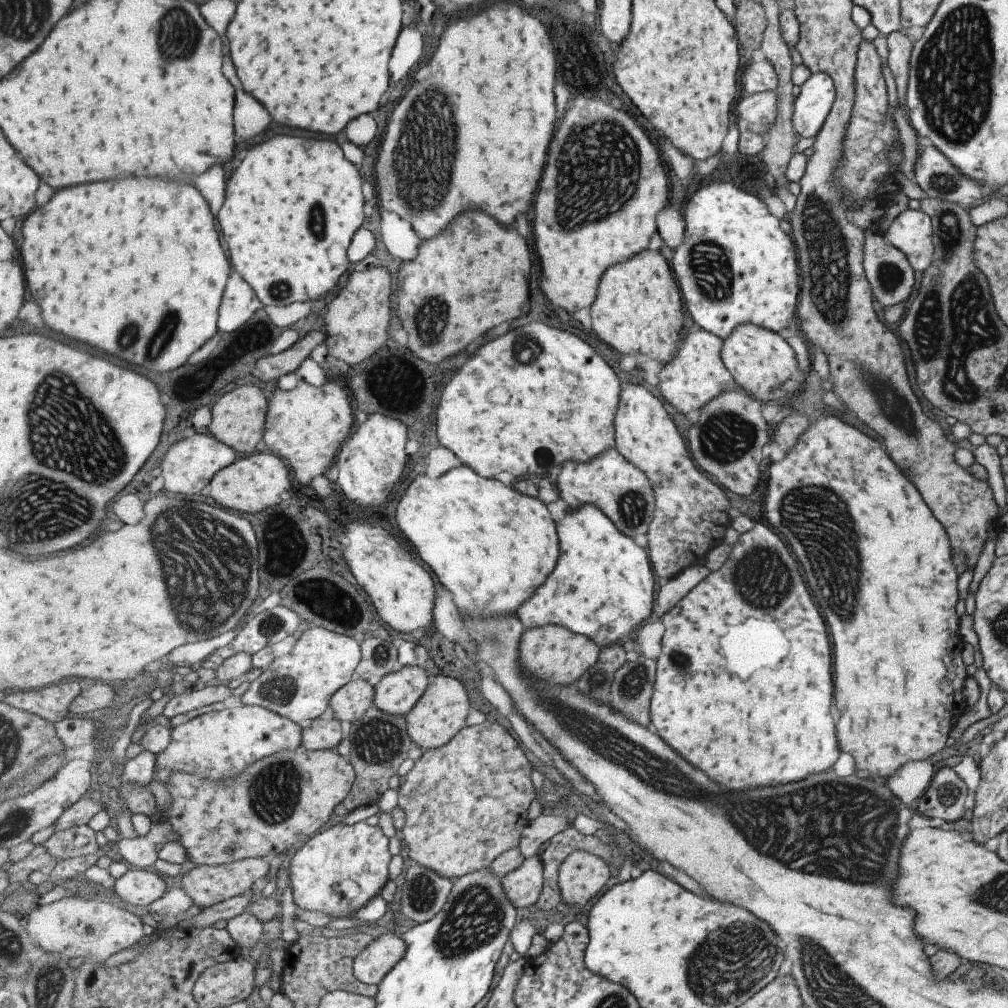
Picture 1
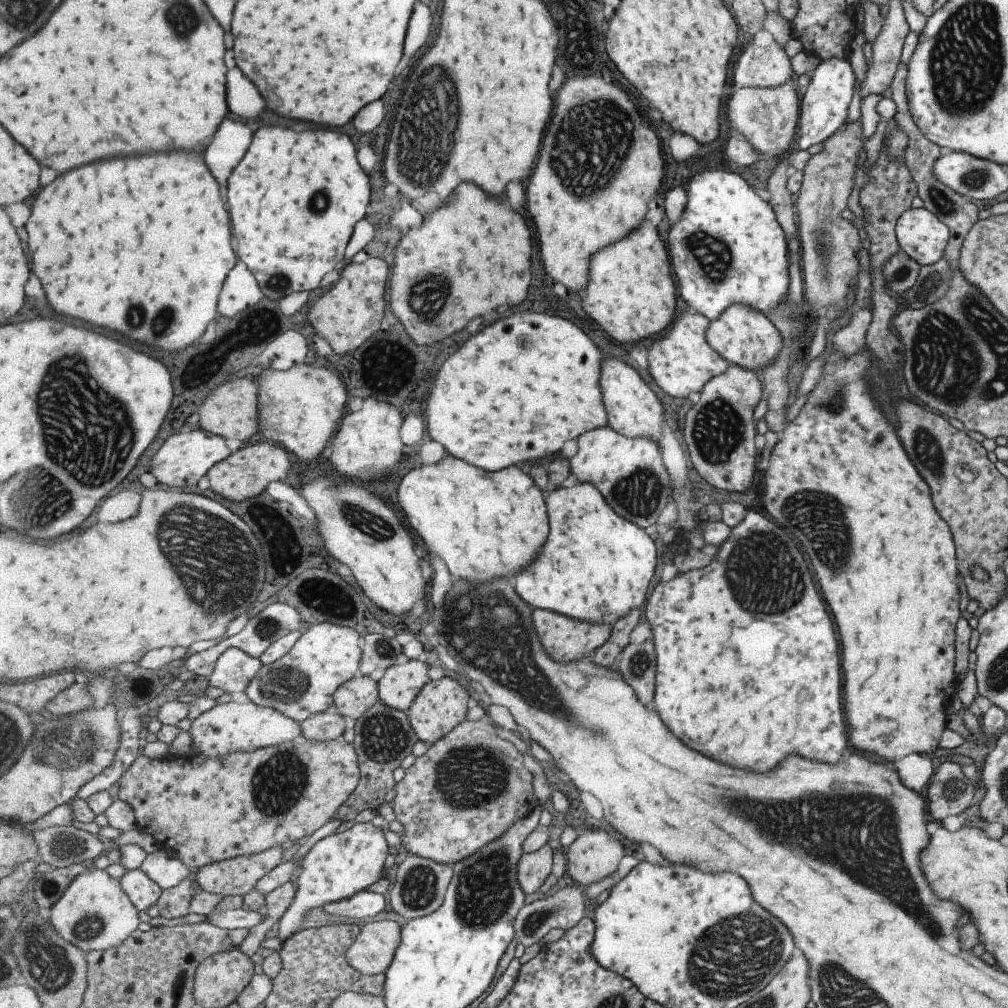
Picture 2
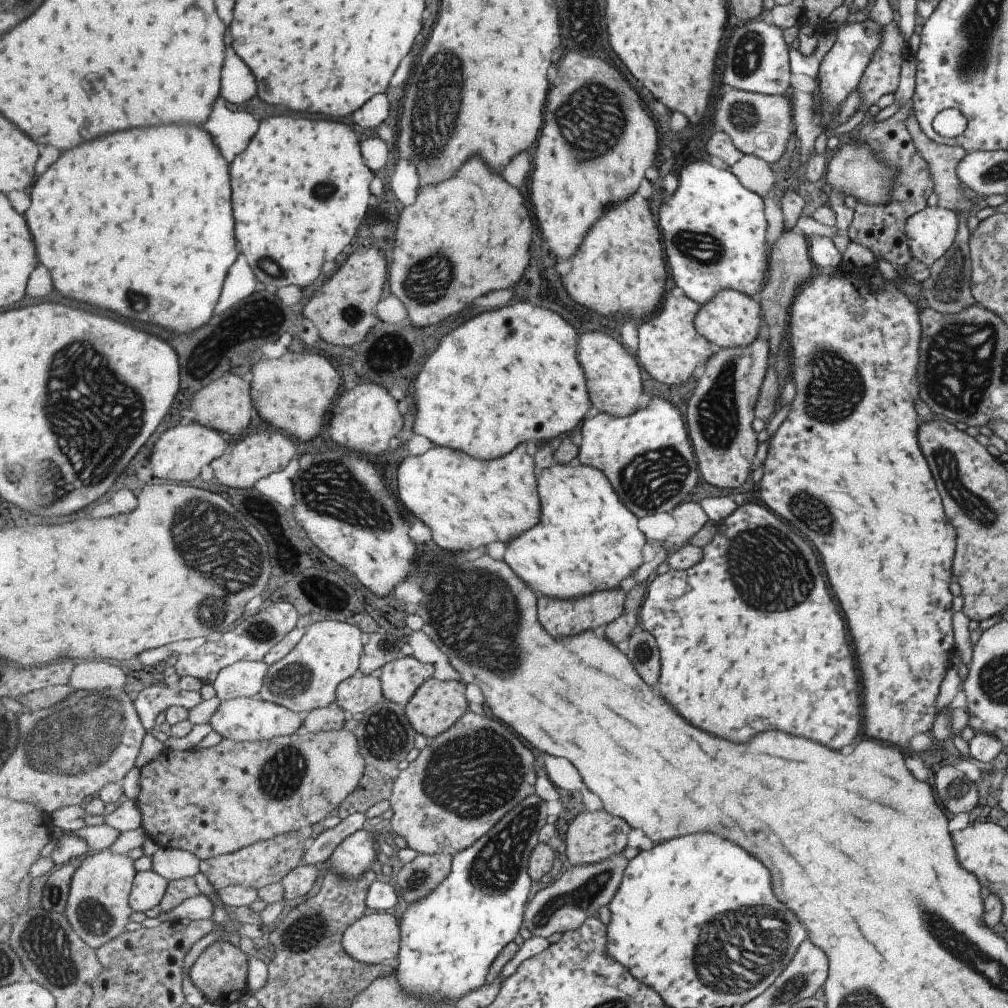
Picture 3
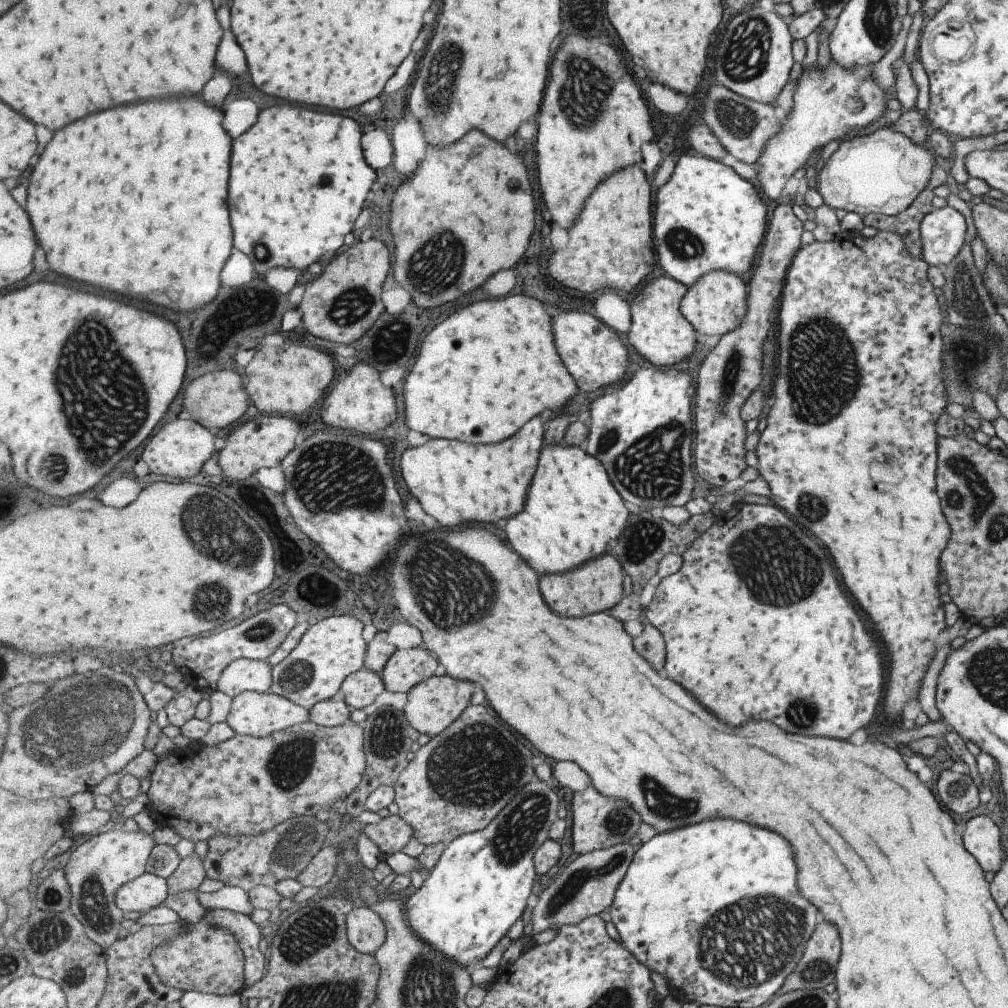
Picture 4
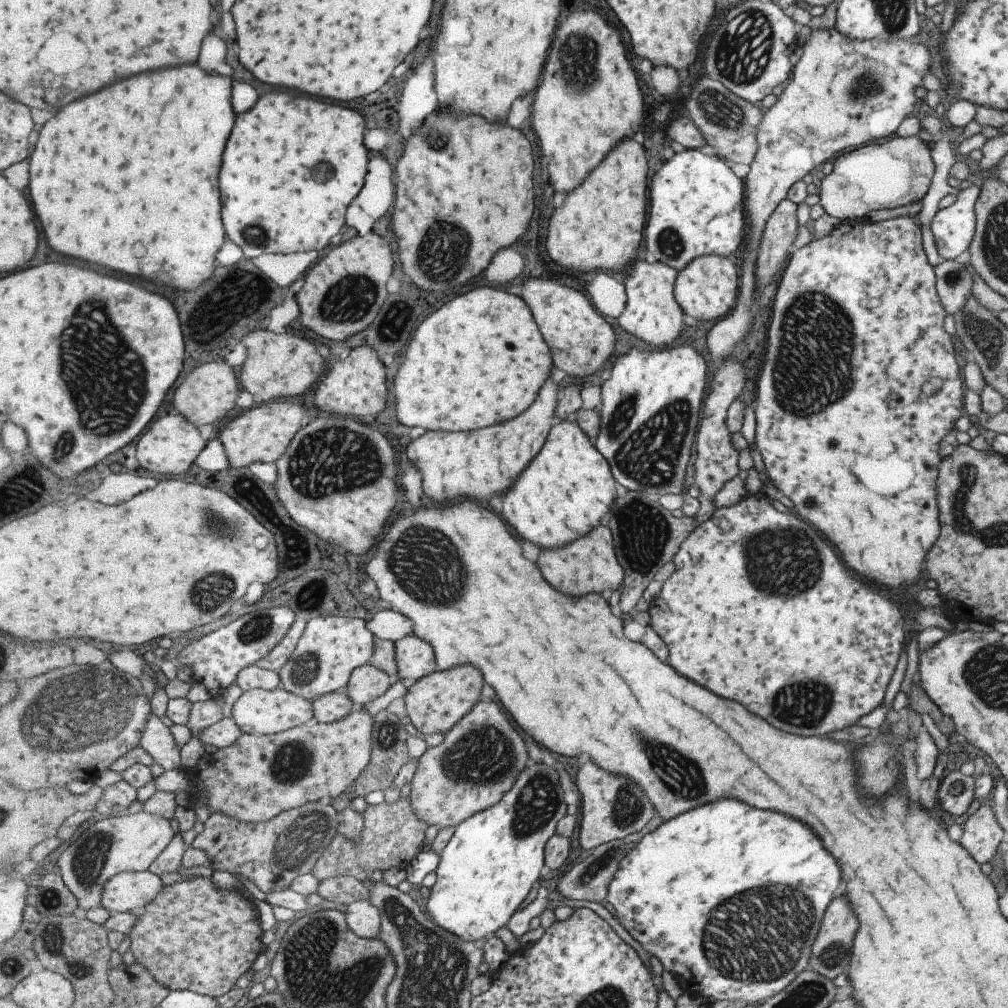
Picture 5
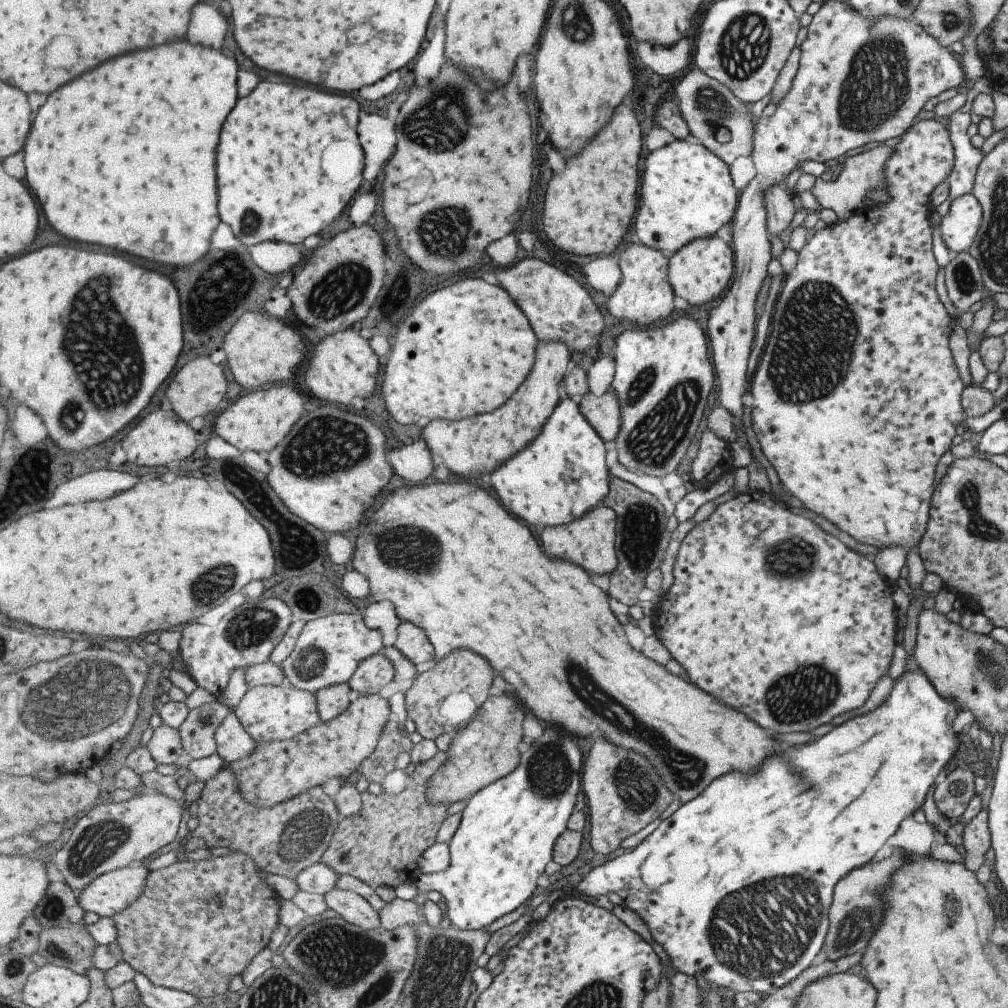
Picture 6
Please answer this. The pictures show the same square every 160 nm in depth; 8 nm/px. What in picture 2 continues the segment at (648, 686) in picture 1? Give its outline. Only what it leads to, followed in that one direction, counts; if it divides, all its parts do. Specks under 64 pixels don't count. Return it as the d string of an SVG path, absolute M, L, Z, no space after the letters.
M653 641L640 645L630 644L619 658L619 670L627 678L629 686L641 694L641 702L653 706L655 696L655 674L657 672L657 651Z

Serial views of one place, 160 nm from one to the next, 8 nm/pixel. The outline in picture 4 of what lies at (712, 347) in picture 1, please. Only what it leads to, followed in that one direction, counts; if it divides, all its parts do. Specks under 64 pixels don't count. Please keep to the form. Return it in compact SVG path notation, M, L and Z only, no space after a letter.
M664 274L646 285L633 300L632 327L625 338L631 340L643 360L651 360L653 365L659 367L671 367L681 360L689 362L689 356L695 352L699 332L681 310L682 300L687 293L687 285Z

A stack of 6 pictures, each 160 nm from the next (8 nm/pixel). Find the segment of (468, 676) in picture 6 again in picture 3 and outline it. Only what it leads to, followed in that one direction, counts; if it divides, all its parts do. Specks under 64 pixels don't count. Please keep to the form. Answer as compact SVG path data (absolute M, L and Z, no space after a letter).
M433 677L421 686L412 701L405 706L406 713L415 730L427 737L428 740L432 740L436 736L447 732L469 711L468 694L469 690L462 682L442 681Z

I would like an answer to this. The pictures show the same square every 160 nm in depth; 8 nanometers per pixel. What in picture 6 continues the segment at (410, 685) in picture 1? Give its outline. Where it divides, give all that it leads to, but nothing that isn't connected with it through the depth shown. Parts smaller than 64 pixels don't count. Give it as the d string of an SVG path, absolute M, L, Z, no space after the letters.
M403 621L393 643L412 663L421 664L435 658L436 650L427 633L415 623Z

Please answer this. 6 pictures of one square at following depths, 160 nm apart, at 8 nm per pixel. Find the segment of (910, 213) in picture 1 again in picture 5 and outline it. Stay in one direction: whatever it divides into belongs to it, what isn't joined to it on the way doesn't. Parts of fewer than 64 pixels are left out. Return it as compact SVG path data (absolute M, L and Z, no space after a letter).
M969 186L961 189L956 200L948 207L935 212L929 228L933 235L935 250L945 261L953 261L968 249L974 235L974 202L980 188Z

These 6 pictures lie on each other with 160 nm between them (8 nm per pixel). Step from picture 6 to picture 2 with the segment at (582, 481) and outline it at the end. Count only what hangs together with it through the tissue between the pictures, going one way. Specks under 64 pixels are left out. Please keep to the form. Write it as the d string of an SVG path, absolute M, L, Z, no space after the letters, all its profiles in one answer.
M571 482L554 488L547 503L552 529L536 561L513 578L517 594L533 608L594 625L614 625L635 609L645 608L651 580L659 574L659 552L644 528L617 514L595 483Z

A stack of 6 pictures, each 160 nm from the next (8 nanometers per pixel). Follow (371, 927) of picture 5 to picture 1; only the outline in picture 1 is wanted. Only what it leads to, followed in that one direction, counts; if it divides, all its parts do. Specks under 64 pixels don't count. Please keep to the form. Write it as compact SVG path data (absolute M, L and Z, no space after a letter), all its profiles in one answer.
M387 932L368 944L357 956L354 974L361 982L379 986L407 954L407 943L395 932Z

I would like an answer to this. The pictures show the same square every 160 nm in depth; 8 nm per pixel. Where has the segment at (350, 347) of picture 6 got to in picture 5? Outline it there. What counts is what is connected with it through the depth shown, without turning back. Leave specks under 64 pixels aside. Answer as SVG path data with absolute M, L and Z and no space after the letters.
M370 346L351 350L345 359L333 359L333 366L326 372L325 378L318 384L315 392L315 404L321 410L341 414L341 416L355 416L365 418L381 414L387 408L389 400L389 386L387 386L387 372L377 351Z

